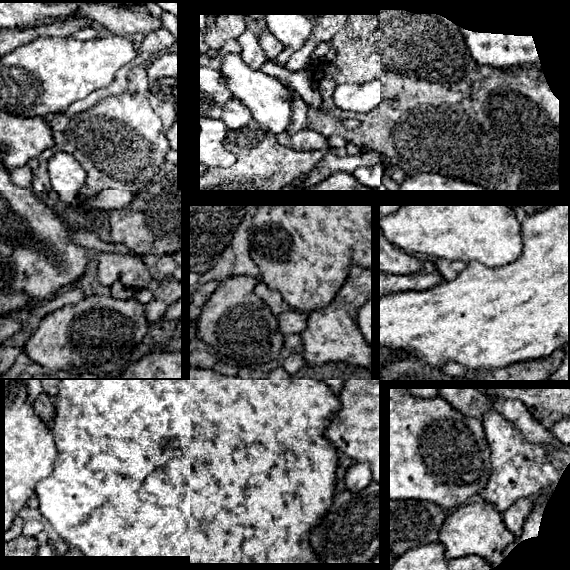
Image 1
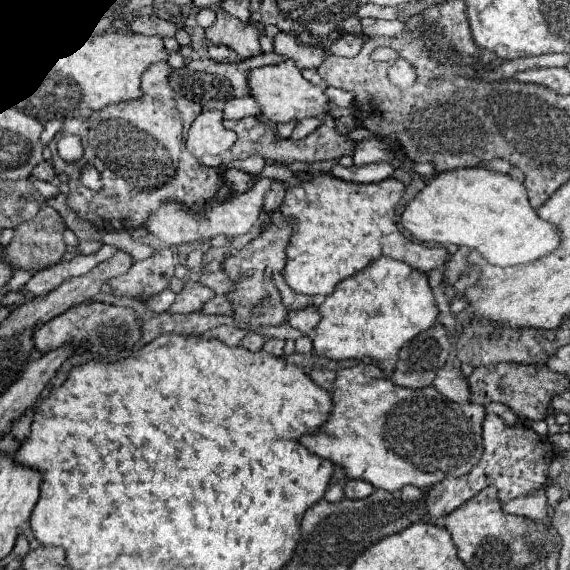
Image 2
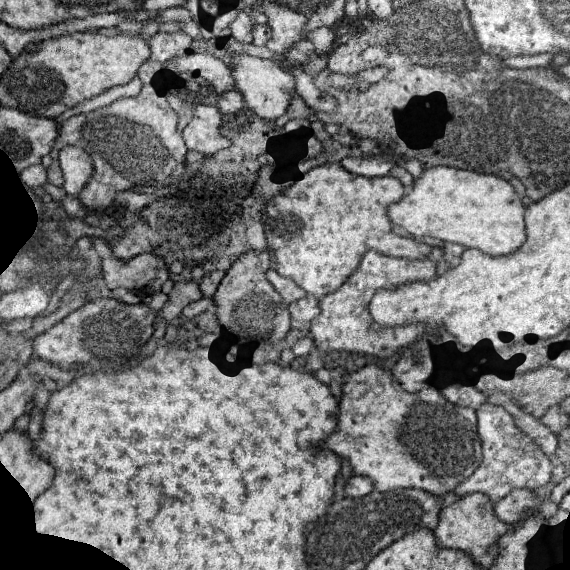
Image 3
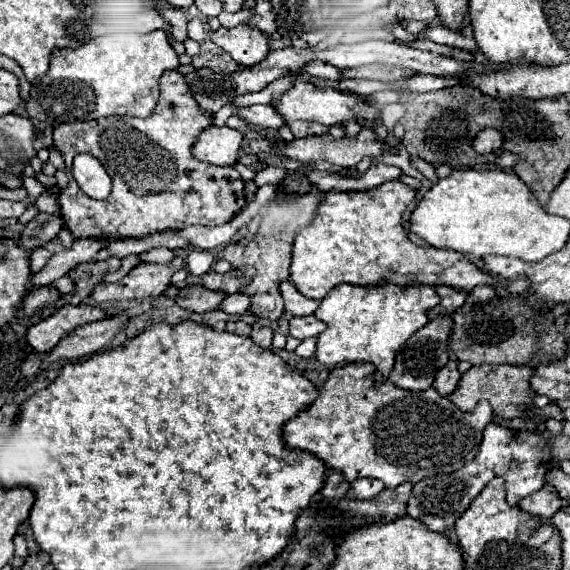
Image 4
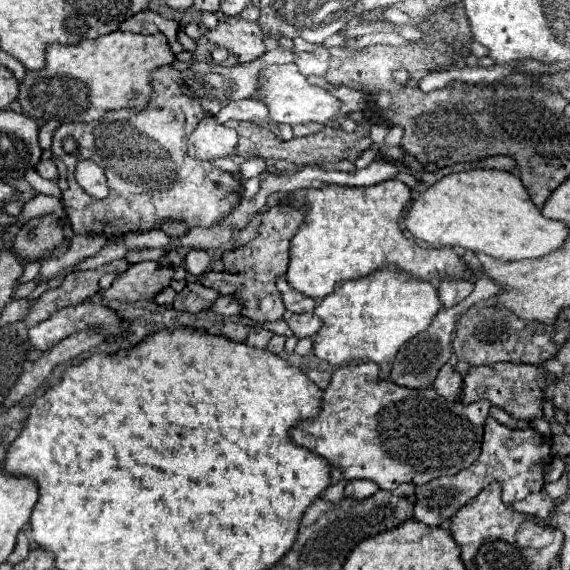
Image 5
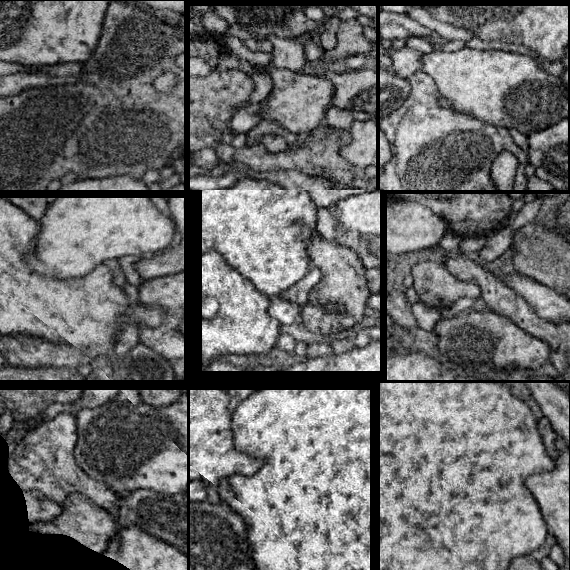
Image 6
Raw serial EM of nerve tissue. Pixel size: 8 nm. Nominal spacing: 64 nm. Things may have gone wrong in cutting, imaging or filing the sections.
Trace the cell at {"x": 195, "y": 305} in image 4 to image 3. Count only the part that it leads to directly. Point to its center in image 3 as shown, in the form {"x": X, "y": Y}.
{"x": 184, "y": 293}

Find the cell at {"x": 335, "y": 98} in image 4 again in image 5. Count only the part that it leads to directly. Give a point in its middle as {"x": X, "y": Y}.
{"x": 290, "y": 99}

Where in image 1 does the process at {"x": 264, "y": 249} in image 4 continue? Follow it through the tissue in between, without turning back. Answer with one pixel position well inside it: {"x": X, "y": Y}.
{"x": 240, "y": 326}

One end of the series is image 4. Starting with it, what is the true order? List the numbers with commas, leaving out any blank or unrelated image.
4, 5, 2, 6, 3, 1

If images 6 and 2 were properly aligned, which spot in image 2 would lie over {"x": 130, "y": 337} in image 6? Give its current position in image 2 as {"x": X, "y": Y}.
{"x": 441, "y": 322}

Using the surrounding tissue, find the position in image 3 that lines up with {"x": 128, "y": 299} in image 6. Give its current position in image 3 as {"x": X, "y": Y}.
{"x": 443, "y": 284}

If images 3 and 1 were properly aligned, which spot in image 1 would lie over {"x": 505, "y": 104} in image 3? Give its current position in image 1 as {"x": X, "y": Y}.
{"x": 494, "y": 113}

